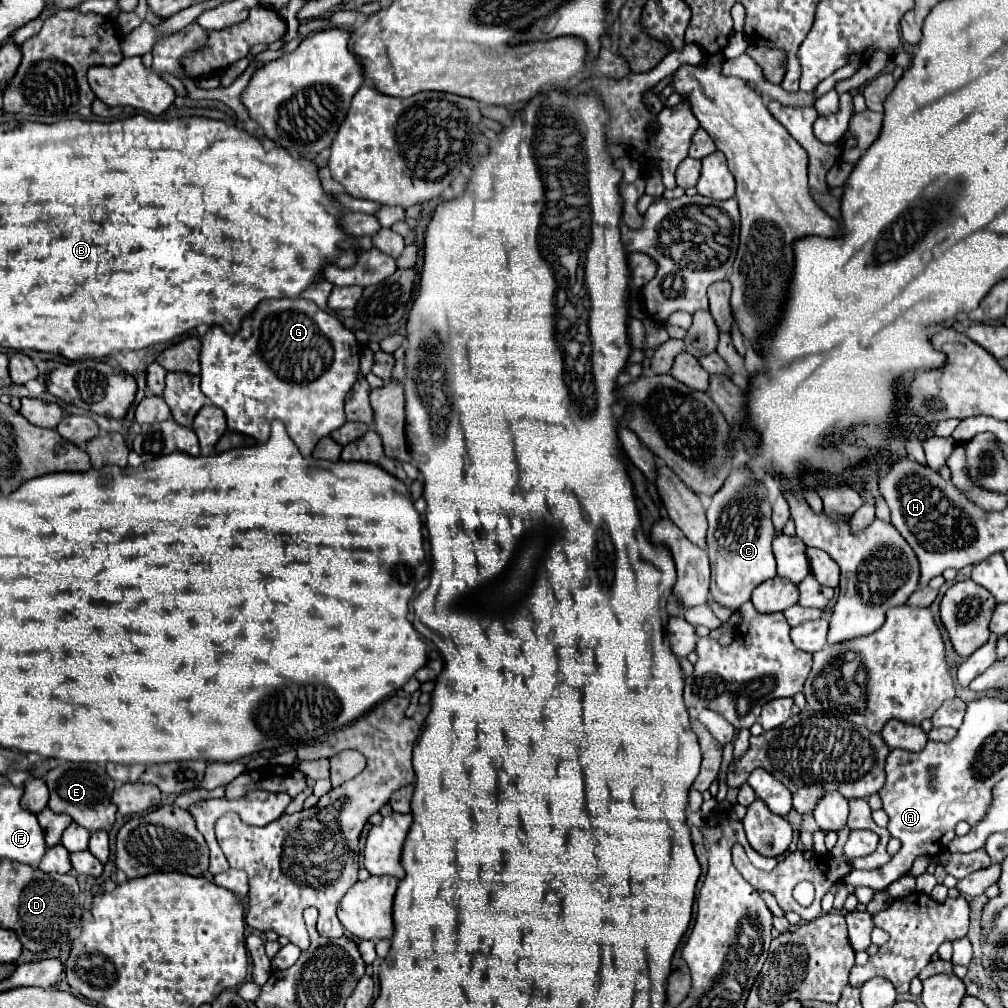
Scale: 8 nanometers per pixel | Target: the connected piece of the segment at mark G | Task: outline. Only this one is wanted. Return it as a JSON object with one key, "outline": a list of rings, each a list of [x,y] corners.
{"outline":[[[279,298],[273,302],[261,302],[255,316],[243,320],[237,334],[229,336],[221,326],[211,326],[201,338],[199,374],[200,389],[215,406],[225,412],[229,430],[253,436],[257,443],[269,440],[269,424],[273,418],[285,422],[287,434],[297,444],[303,456],[311,456],[317,440],[329,436],[345,422],[345,396],[357,382],[361,348],[355,334],[347,330],[337,316],[323,312],[315,302],[303,298]]]}

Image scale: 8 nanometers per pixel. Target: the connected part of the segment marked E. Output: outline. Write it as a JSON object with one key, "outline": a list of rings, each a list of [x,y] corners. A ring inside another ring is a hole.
{"outline":[[[61,762],[57,768],[49,770],[45,776],[45,784],[49,788],[49,808],[57,814],[69,814],[79,826],[89,832],[95,830],[111,830],[115,824],[117,808],[111,804],[111,794],[115,782],[107,776],[101,764],[75,764]]]}

